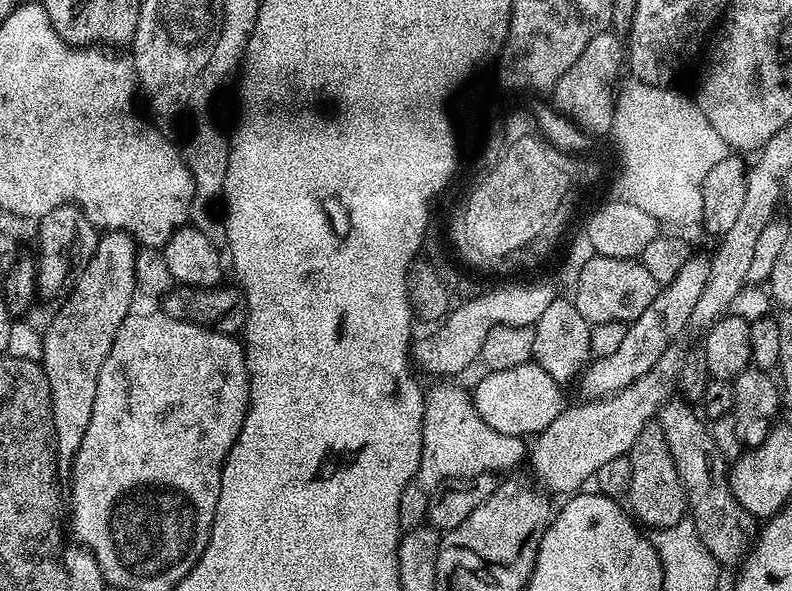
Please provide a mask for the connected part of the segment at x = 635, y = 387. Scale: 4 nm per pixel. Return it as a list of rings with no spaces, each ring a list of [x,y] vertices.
[[[676,344],[668,347],[644,376],[616,395],[579,402],[573,408],[572,405],[565,407],[558,418],[554,418],[554,422],[550,422],[550,426],[546,426],[546,430],[542,430],[531,441],[530,460],[532,456],[535,483],[541,489],[549,488],[544,489],[549,493],[572,494],[583,489],[587,485],[584,483],[595,477],[600,466],[619,456],[627,456],[638,434],[651,423],[661,405],[667,403],[677,389],[685,363],[683,349],[678,347]]]

